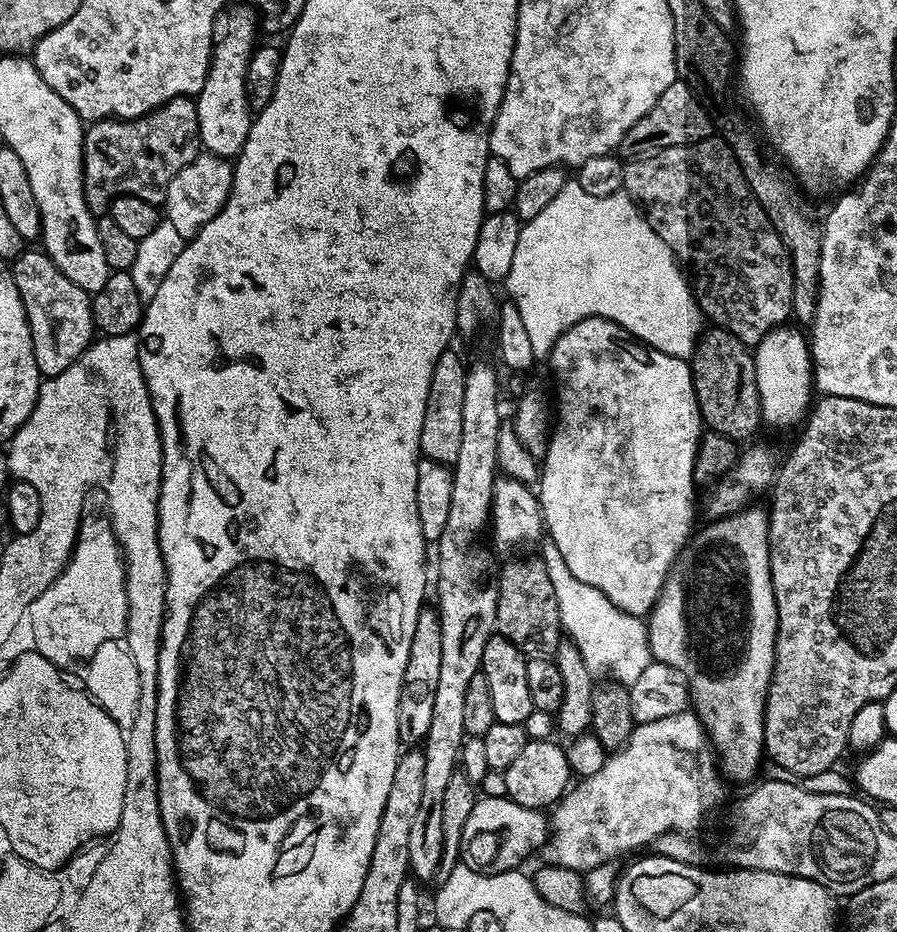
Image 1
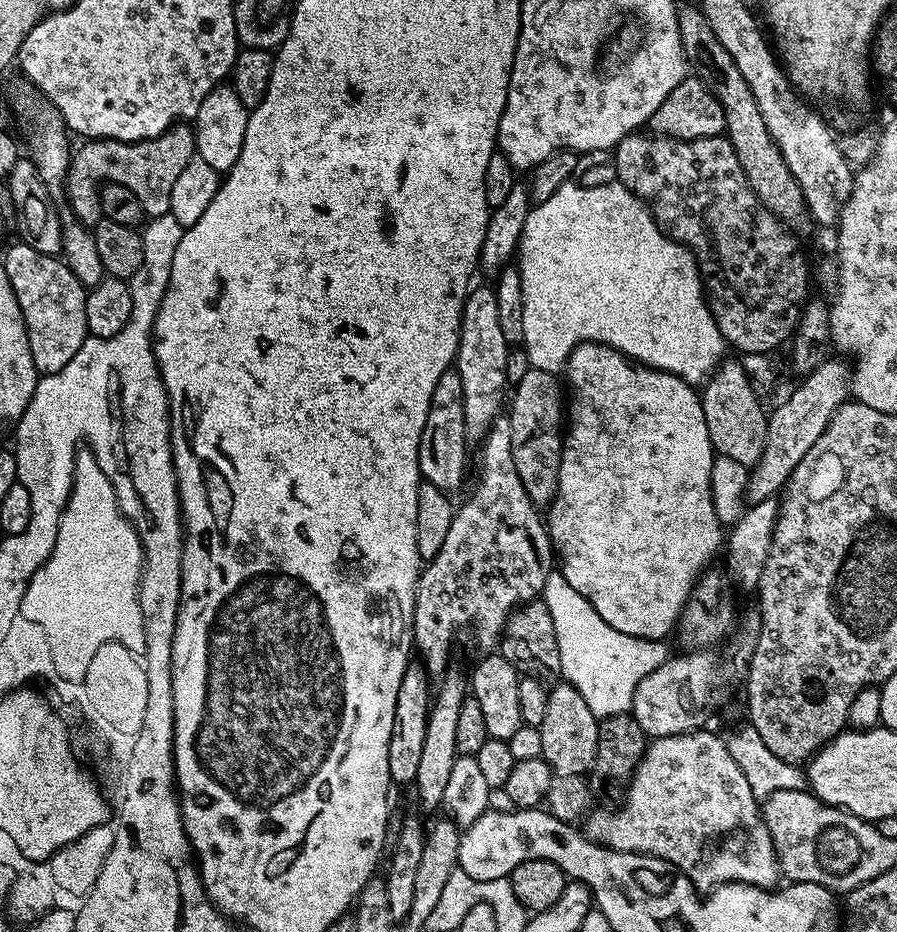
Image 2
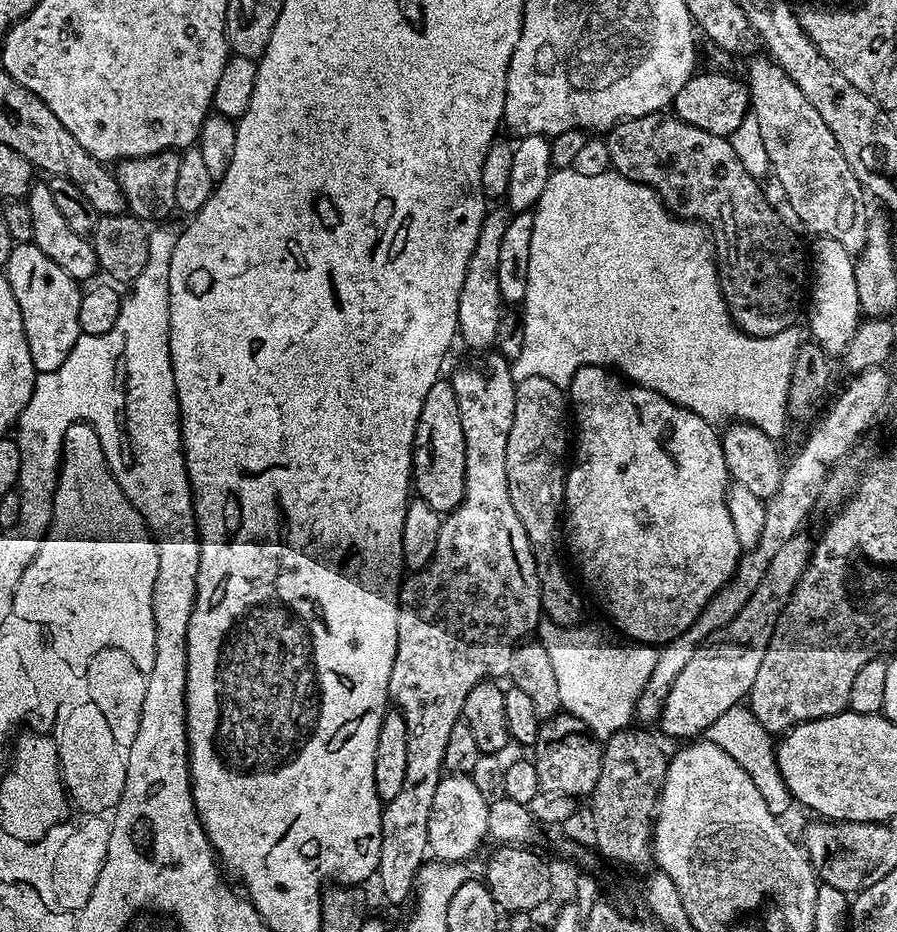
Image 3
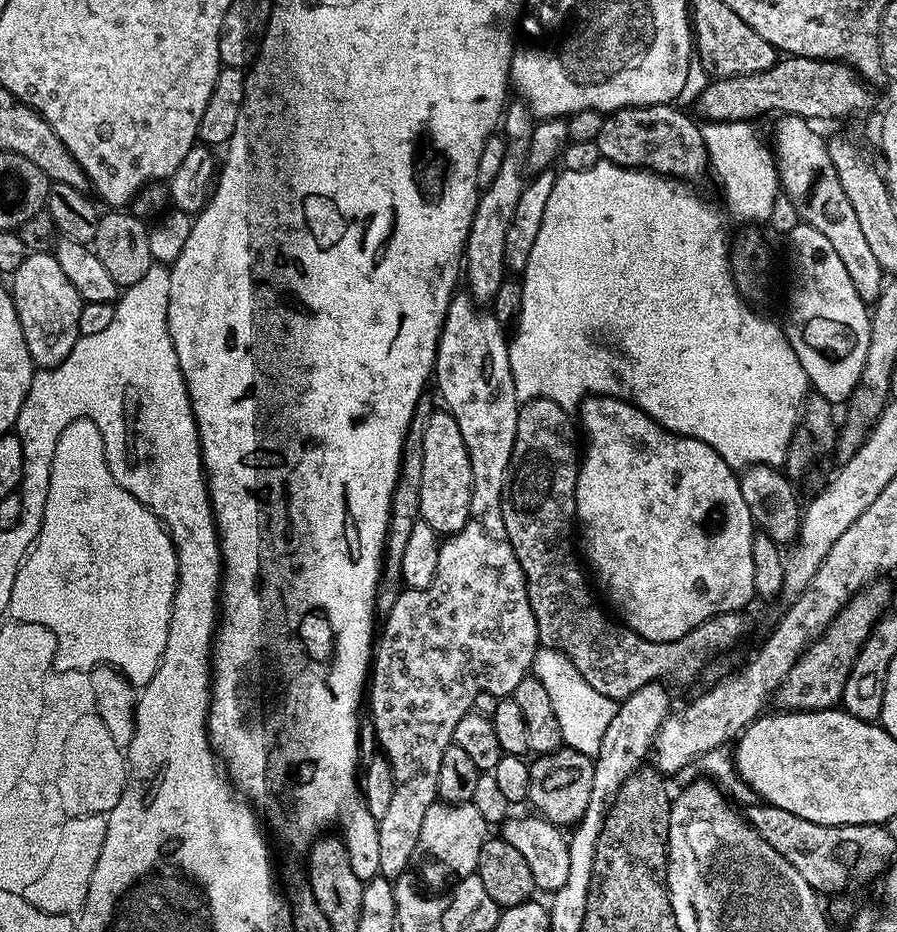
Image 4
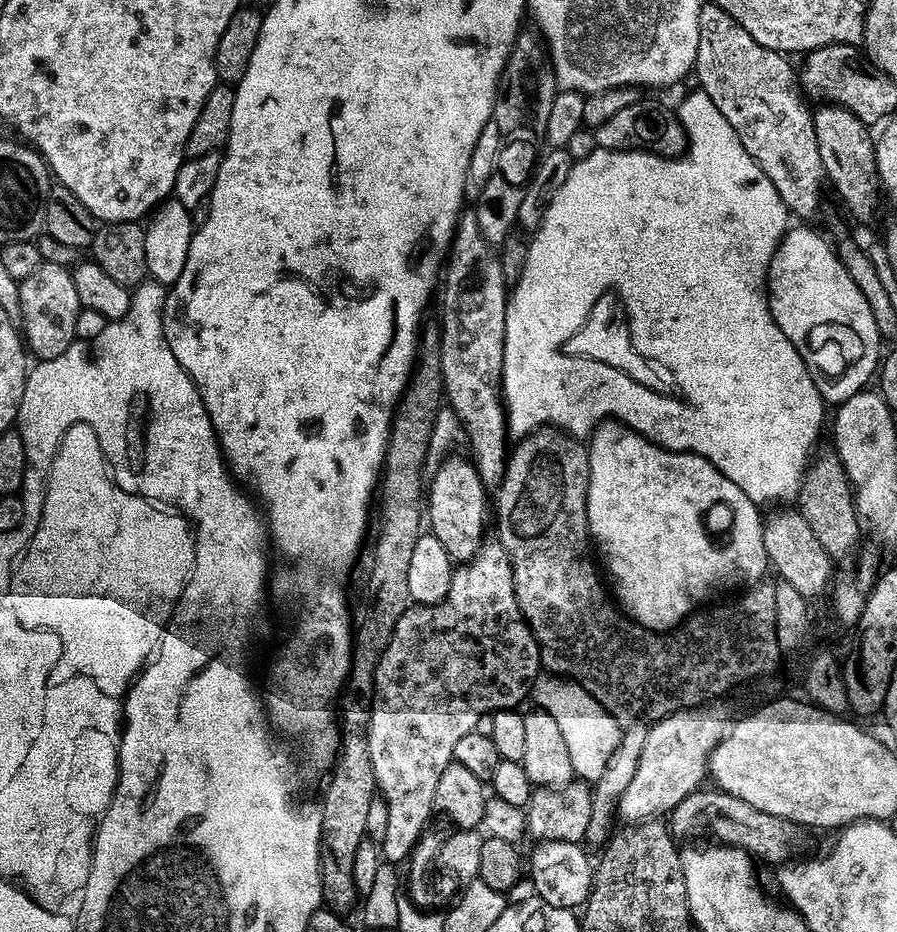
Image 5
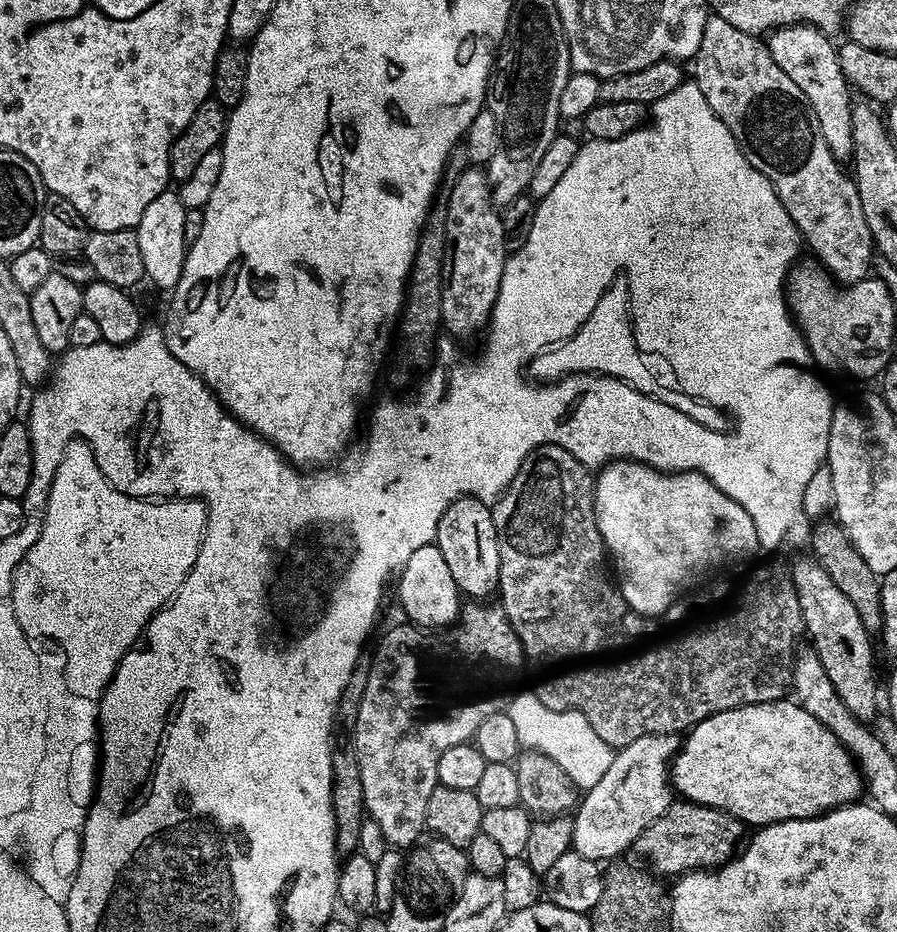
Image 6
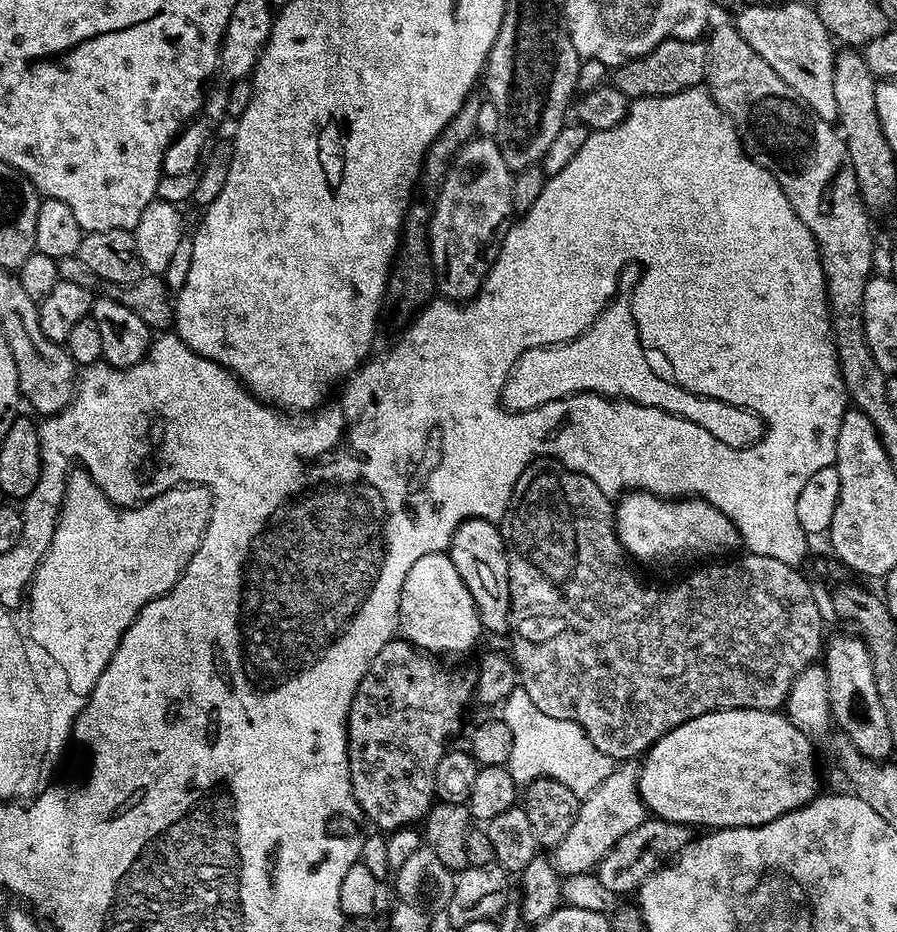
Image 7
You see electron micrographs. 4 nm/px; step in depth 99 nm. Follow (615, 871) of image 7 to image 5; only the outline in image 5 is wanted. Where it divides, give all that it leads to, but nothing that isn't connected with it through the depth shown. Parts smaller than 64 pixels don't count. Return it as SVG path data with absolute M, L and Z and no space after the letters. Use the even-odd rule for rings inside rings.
M704 786L686 795L682 802L670 812L670 827L673 837L688 840L691 836L700 836L704 832L704 824L713 841L730 844L733 848L741 848L753 857L761 856L764 860L780 862L792 848L796 840L797 825L791 824L770 814L762 814L762 810L754 810L750 802L742 802L742 798L734 798L734 794L721 792L715 786Z

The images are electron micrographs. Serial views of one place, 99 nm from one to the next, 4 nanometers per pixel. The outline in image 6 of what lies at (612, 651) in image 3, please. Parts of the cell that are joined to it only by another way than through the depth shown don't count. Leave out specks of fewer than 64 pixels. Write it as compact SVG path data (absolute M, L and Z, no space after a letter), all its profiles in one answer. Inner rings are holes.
M535 691L520 692L506 704L508 717L518 730L518 742L521 749L540 752L562 768L575 782L577 789L587 790L599 782L602 774L610 770L610 762L614 762L616 752L590 726L590 722L582 712L572 710L550 710L537 698Z

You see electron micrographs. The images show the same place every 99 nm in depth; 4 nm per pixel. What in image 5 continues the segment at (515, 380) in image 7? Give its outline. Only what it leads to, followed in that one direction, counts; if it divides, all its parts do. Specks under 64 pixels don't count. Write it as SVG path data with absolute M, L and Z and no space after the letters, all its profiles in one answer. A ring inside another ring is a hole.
M611 290L604 292L602 298L598 298L598 302L594 302L586 322L582 322L580 329L565 342L562 351L568 356L583 358L593 364L614 366L614 370L622 370L622 374L634 378L634 382L638 382L650 390L659 393L665 391L664 380L660 377L662 375L661 369L653 361L638 354L632 347L632 335L628 329L628 315L624 313L624 305L621 304L619 296Z

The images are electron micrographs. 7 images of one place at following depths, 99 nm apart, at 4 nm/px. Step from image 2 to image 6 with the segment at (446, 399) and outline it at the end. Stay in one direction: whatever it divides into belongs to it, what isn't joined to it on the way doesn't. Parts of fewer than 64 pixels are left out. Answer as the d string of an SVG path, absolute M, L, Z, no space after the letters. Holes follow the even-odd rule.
M459 496L451 506L442 514L438 522L436 548L442 550L442 558L446 558L446 567L454 577L456 587L468 598L488 598L497 591L500 586L500 539L494 526L492 508L483 504L478 498L473 496Z

